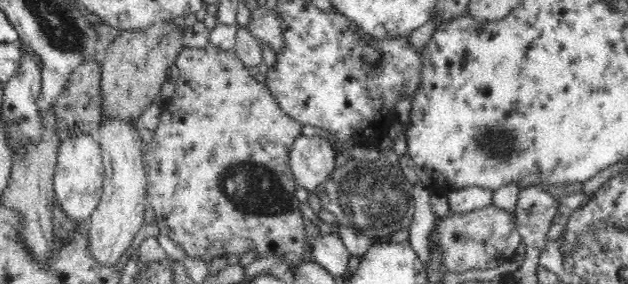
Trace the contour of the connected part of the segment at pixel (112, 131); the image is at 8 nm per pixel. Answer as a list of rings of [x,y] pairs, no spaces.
[[[107,119],[98,128],[105,180],[98,206],[88,220],[87,242],[90,254],[100,266],[114,266],[134,242],[138,230],[146,223],[147,174],[143,154],[147,144],[142,143],[138,136],[137,129],[140,126],[140,121],[126,123]]]

